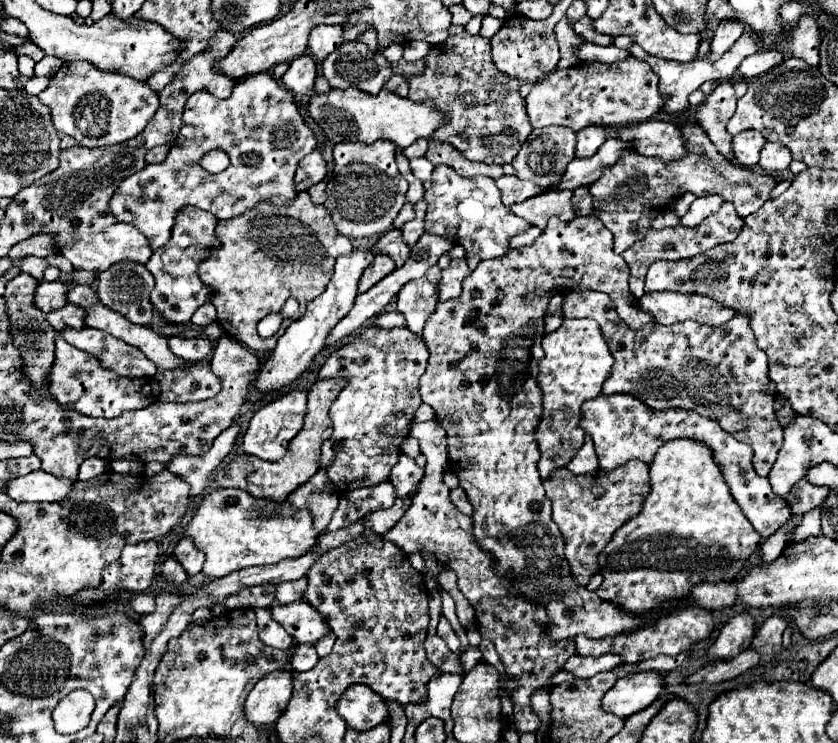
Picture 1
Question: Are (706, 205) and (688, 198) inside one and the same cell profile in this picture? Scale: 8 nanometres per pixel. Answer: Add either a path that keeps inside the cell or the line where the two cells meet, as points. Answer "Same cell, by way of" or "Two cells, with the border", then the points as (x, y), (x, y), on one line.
Two cells, with the border (681, 217), (684, 217), (684, 214), (687, 214), (689, 212), (690, 206), (699, 197)

